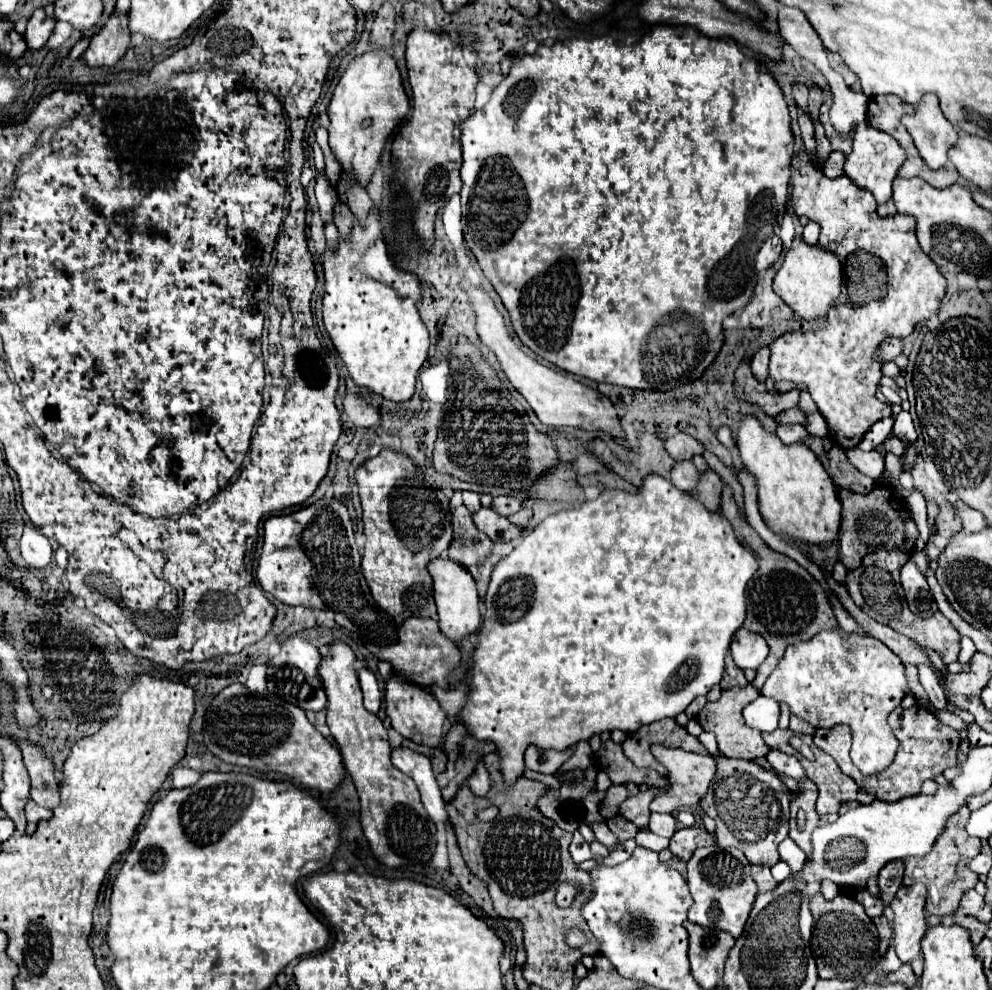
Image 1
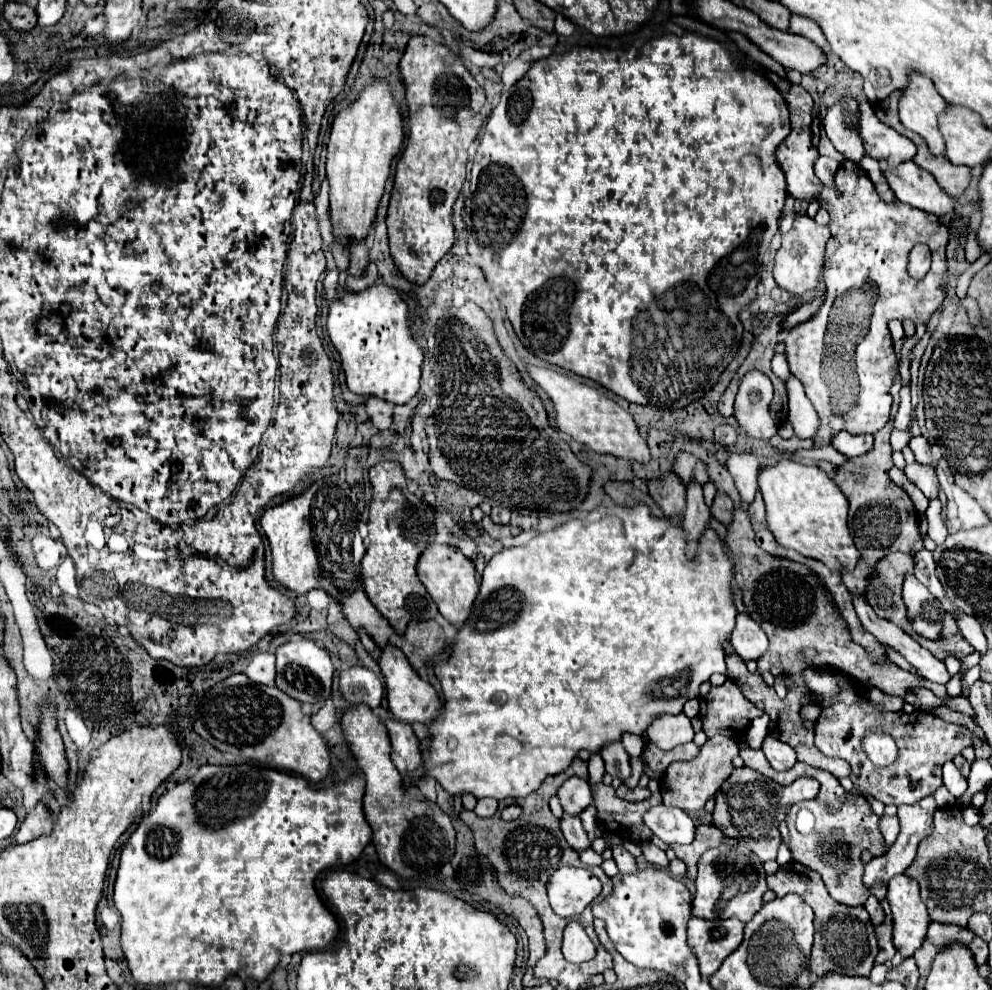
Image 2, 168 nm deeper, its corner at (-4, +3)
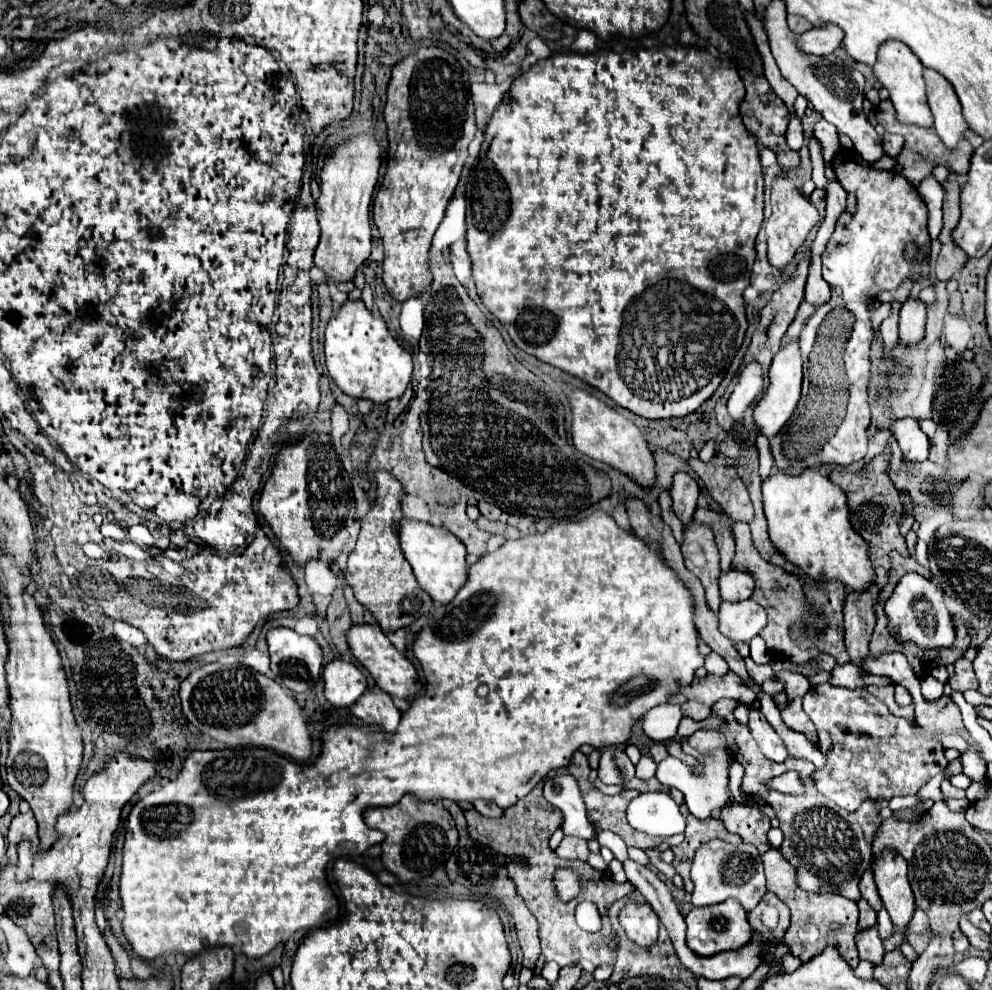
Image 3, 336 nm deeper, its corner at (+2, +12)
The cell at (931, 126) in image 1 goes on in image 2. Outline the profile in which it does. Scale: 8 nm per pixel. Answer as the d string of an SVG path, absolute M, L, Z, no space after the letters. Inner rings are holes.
M911 71L907 85L901 89L899 117L907 129L919 133L927 141L935 155L945 151L945 141L937 127L937 115L943 113L943 109L945 99L935 91L933 81Z

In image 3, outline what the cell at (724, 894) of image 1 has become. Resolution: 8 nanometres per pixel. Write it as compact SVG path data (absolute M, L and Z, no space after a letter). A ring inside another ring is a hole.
M711 840L703 844L693 858L691 866L691 880L695 884L695 890L691 894L693 906L711 906L711 904L721 904L727 898L735 898L741 902L741 906L751 912L761 896L765 894L765 876L763 876L763 864L761 864L761 854L753 844L729 844L725 840Z

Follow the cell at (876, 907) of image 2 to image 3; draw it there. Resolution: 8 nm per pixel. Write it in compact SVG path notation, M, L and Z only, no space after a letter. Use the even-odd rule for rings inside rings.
M861 898L857 904L859 904L859 912L861 912L861 916L859 916L859 930L875 926L877 924L877 912L867 904L865 898Z

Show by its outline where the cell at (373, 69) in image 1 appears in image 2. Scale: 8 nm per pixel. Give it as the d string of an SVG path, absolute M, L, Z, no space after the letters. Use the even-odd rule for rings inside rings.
M387 81L367 85L361 97L341 111L331 127L327 145L327 183L331 197L333 237L347 241L363 241L373 229L379 201L389 179L391 161L403 143L403 119L391 97Z

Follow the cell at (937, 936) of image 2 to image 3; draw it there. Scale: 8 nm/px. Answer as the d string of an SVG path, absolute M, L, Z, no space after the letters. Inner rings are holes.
M919 908L915 910L915 916L911 918L911 924L907 928L907 942L911 942L911 946L921 954L927 944L931 940L931 930L929 930L929 920L925 916L925 912L921 912Z

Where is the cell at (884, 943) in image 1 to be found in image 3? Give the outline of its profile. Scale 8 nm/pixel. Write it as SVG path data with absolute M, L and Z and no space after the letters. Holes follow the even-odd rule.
M867 928L867 930L861 930L857 936L855 936L855 942L857 942L857 950L859 950L859 958L861 960L869 960L873 964L881 964L883 960L883 940L877 932L877 928Z

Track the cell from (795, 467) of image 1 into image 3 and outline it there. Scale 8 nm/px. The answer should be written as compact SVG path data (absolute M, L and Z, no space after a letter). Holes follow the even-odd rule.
M773 468L771 476L763 480L763 506L769 538L785 552L787 560L801 566L805 574L815 580L841 580L849 588L865 588L865 584L873 580L867 544L849 524L847 496L827 476L813 468L797 476Z

